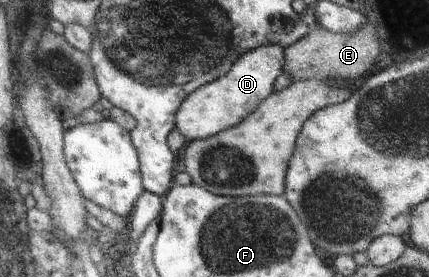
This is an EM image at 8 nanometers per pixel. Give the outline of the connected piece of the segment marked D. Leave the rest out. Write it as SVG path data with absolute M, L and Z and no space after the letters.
M264 44L243 53L223 76L195 89L182 101L175 113L175 127L192 141L238 125L273 92L274 81L283 73L284 64L285 49L279 44Z

